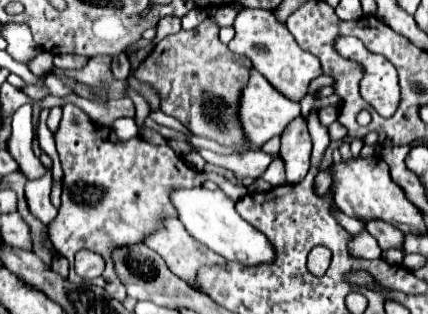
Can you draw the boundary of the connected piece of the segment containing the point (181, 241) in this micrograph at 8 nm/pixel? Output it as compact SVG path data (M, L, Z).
M168 219L156 233L152 233L144 241L150 249L154 249L170 267L174 275L196 287L198 269L204 265L226 265L228 261L216 253L212 253L208 247L200 245L192 235L180 225L178 219Z

